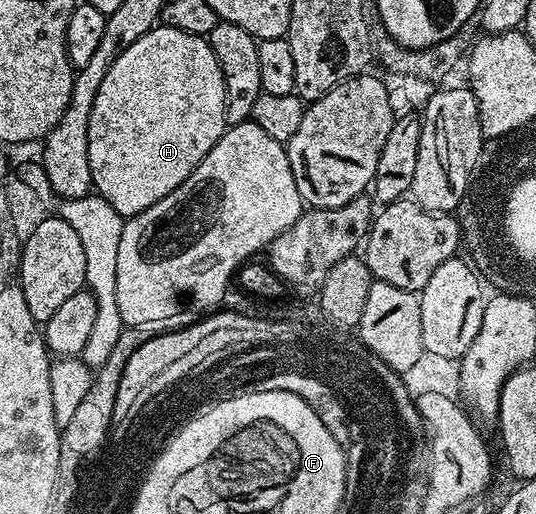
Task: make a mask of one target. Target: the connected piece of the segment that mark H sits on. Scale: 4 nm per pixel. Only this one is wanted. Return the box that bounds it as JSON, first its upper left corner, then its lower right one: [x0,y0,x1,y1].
[89,25,228,217]

